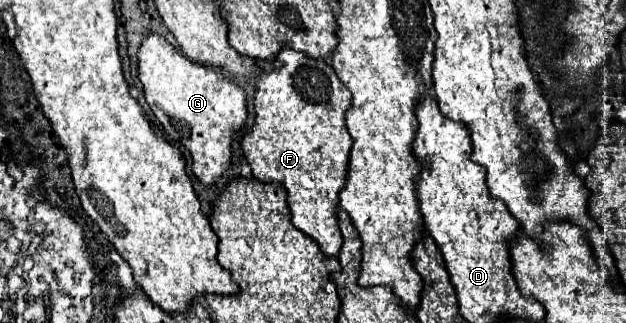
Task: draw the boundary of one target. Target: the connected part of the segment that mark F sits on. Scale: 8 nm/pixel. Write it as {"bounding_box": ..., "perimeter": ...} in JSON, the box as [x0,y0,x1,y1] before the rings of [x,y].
{"bounding_box":[242,47,352,257],"perimeter":[[[284,47],[274,61],[260,61],[262,75],[256,81],[256,121],[248,135],[242,139],[242,151],[258,181],[280,183],[288,191],[288,203],[292,209],[292,223],[302,233],[310,235],[326,257],[336,257],[342,247],[342,235],[338,227],[338,203],[340,191],[348,177],[348,161],[352,135],[346,127],[346,111],[352,103],[352,93],[342,87],[334,69],[316,59],[308,59],[302,53]]]}

